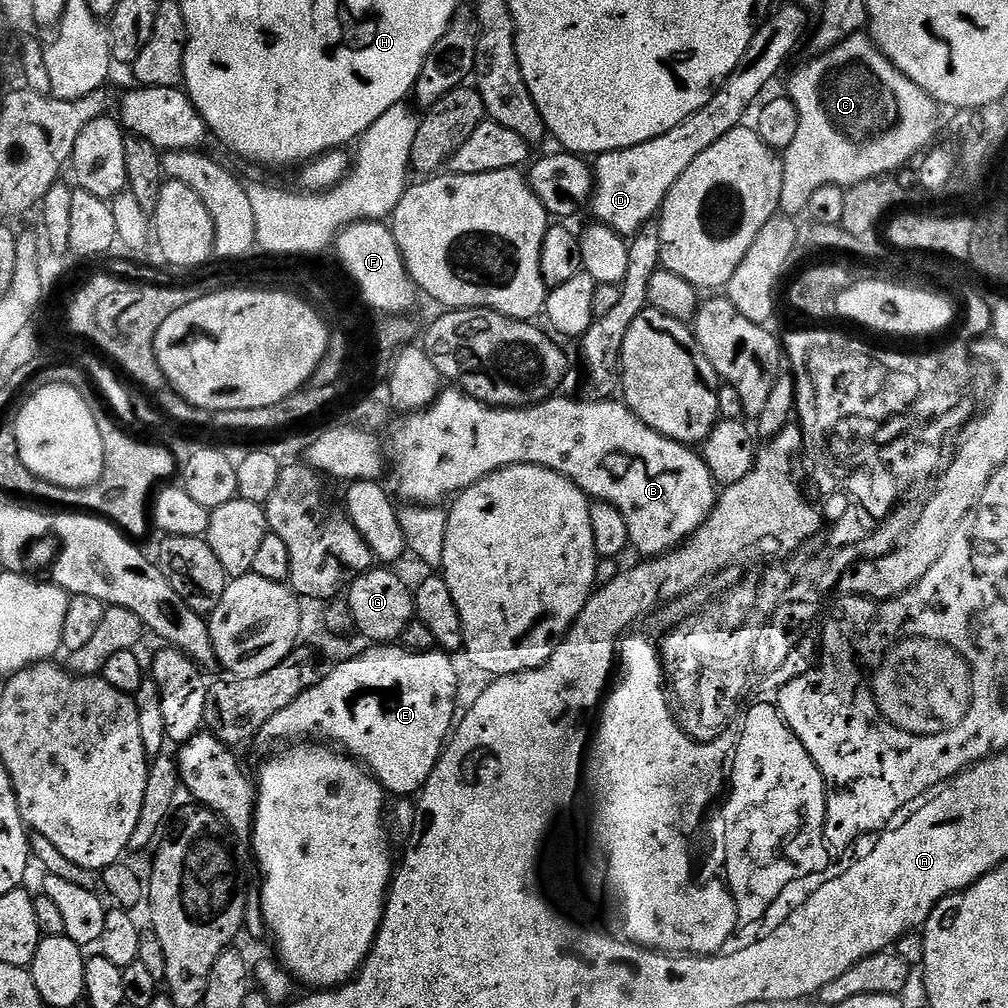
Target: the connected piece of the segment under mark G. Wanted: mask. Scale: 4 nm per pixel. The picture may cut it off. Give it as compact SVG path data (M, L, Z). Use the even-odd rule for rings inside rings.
M376 566L348 585L346 599L350 614L354 614L356 632L364 635L368 642L390 644L399 641L402 630L406 630L415 616L430 629L430 634L434 634L437 649L453 654L464 647L462 618L458 618L458 606L454 606L454 597L443 575L432 574L413 592L396 576L395 571ZM412 598L416 598L416 612L412 612Z

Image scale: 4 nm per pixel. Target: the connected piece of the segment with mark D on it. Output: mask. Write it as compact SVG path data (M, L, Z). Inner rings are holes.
M799 3L784 4L773 7L764 17L759 30L750 42L750 50L742 54L742 62L730 74L730 78L702 106L702 110L694 110L686 122L678 122L674 130L666 130L658 138L650 138L650 142L642 142L638 146L630 146L613 152L602 152L594 160L594 183L590 209L597 221L607 228L613 228L619 236L631 238L659 213L664 205L666 194L682 178L686 166L702 154L702 150L710 150L718 138L726 138L730 130L741 127L745 123L744 115L748 107L754 104L762 86L775 76L780 76L780 67L788 60L788 55L796 48L800 35L804 32L805 9Z

